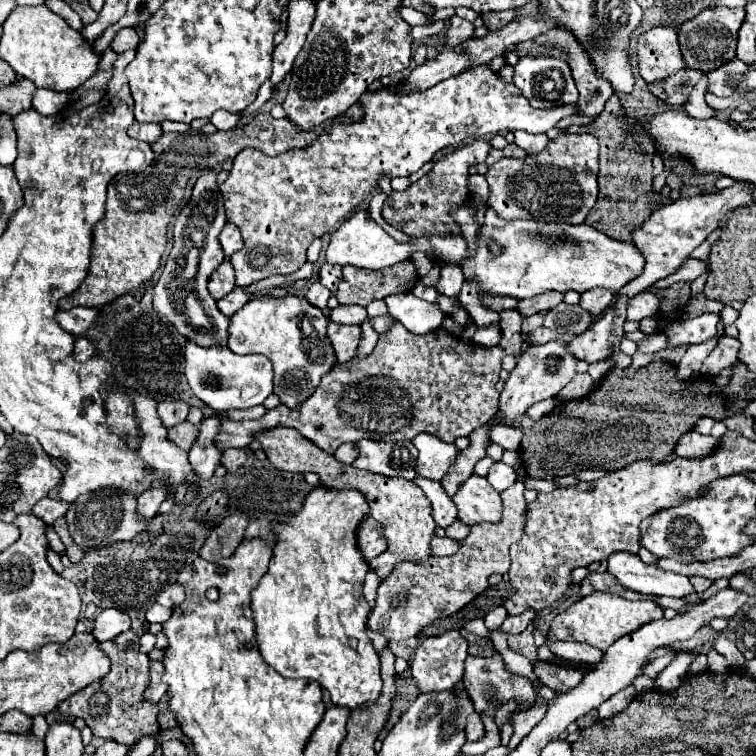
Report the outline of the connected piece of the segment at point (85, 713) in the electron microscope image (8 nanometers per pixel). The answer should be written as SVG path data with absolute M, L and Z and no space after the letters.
M130 629L120 633L118 639L100 643L100 649L110 657L112 669L108 677L96 681L96 685L88 685L80 693L72 695L68 701L58 705L58 711L66 717L80 717L92 729L94 737L114 739L122 745L132 745L138 739L152 735L158 731L158 707L144 699L144 689L148 687L150 675L148 665L150 659L146 653L140 651L140 637Z

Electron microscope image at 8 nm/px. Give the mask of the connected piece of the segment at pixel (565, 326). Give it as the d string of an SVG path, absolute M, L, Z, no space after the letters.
M560 303L558 307L550 309L544 319L544 327L572 335L580 335L588 331L590 325L592 325L592 315L584 313L580 305L568 305L568 303Z

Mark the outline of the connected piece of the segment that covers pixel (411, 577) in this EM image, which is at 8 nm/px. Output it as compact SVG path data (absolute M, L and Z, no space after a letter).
M516 481L512 487L500 493L504 501L504 515L498 525L480 523L474 525L470 535L462 541L462 547L452 557L430 557L424 563L398 563L388 579L378 587L376 607L368 617L368 627L376 633L382 633L386 639L404 641L416 637L424 627L436 619L458 613L466 607L476 595L488 589L488 577L492 573L508 573L510 569L510 545L518 543L524 533L524 483Z

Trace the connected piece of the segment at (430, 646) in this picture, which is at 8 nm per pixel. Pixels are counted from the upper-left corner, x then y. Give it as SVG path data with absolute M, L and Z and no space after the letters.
M452 629L438 637L424 639L422 645L416 649L414 659L410 661L410 671L412 671L412 677L422 693L446 691L446 689L452 689L462 679L466 657L468 657L468 643L462 639L460 631Z

